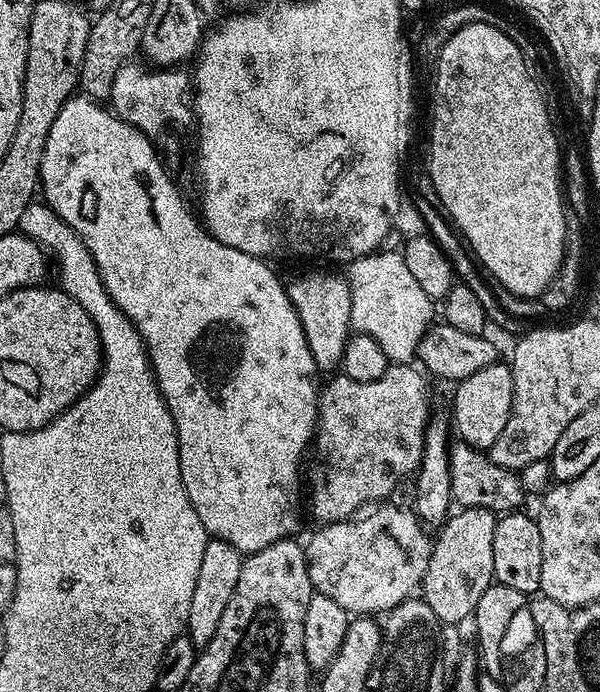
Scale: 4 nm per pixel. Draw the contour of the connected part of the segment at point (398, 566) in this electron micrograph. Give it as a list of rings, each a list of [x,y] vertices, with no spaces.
[[[392,502],[385,503],[383,506],[376,506],[373,512],[365,511],[363,514],[357,515],[355,518],[347,520],[334,520],[331,524],[326,524],[317,527],[316,533],[313,534],[309,540],[306,540],[306,547],[304,550],[304,558],[308,563],[308,574],[313,589],[319,595],[326,598],[332,598],[334,602],[338,602],[338,606],[342,606],[342,610],[346,610],[349,614],[356,618],[364,618],[369,614],[376,614],[372,612],[380,612],[379,614],[387,614],[394,606],[398,606],[403,600],[409,599],[413,595],[412,592],[421,587],[424,583],[424,575],[426,574],[426,566],[430,562],[430,554],[432,553],[432,540],[429,533],[426,531],[424,524],[417,519],[415,511],[404,508],[395,508]]]

